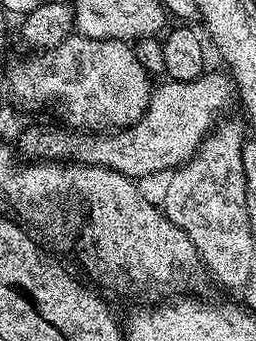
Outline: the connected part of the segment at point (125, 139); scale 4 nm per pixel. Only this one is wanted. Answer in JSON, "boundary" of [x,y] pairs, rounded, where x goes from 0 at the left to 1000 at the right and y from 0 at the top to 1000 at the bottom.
{"boundary":[[[816,208],[758,238],[660,232],[641,240],[598,261],[570,328],[523,367],[418,387],[348,387],[250,370],[211,375],[117,364],[66,405],[66,449],[98,472],[230,472],[414,490],[520,528],[715,487],[840,372],[844,334],[883,326],[906,287],[914,299],[922,270],[887,214]]]}

